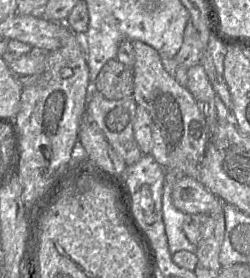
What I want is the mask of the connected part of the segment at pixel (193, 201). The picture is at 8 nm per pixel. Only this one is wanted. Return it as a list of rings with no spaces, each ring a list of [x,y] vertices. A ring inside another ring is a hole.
[[[189,176],[176,180],[172,190],[172,201],[184,214],[224,213],[223,201],[197,179]]]

